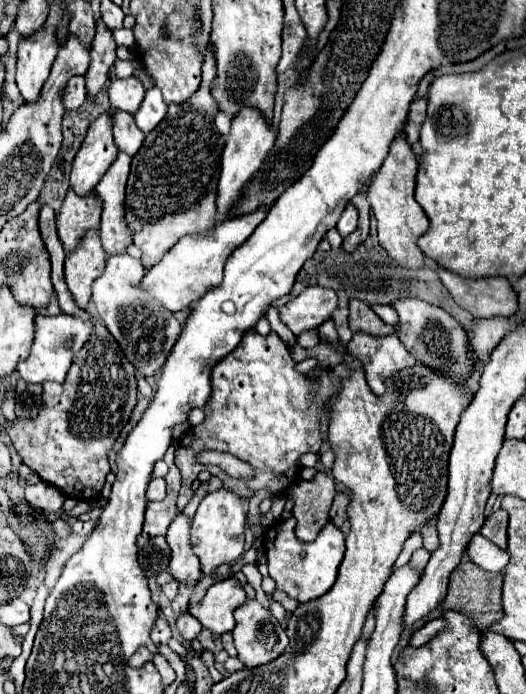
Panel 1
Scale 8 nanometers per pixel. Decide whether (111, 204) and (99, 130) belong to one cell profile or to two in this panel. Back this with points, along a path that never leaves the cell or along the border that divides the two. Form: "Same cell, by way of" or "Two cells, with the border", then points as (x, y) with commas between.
Two cells, with the border (94, 191), (100, 179), (102, 179), (106, 171), (112, 166), (112, 163), (118, 158), (119, 152)

